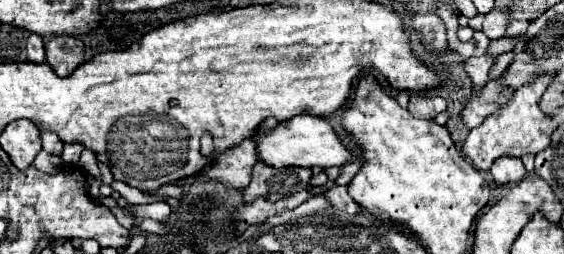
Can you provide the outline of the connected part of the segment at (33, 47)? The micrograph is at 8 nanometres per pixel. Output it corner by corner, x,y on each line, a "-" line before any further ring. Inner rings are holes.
27,42
27,56
29,62
43,62
45,60
45,50
43,50
43,42

